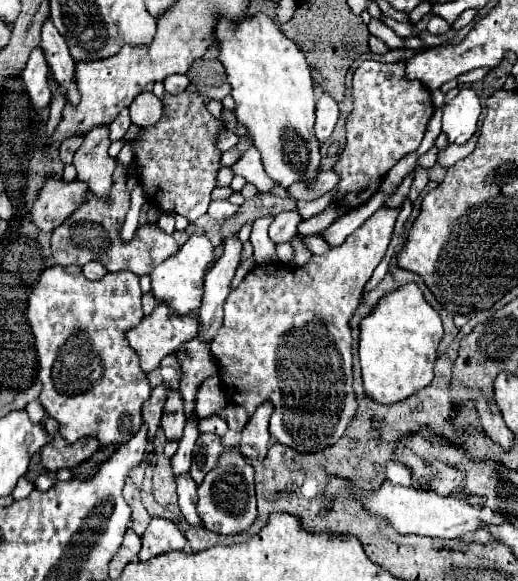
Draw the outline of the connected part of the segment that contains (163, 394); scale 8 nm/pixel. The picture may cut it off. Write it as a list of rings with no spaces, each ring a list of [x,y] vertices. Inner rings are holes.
[[[157,386],[151,392],[151,398],[143,404],[143,422],[149,426],[149,438],[153,438],[157,428],[159,428],[165,398],[167,398],[167,388],[165,386]]]

